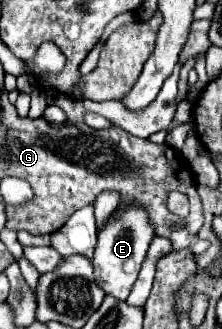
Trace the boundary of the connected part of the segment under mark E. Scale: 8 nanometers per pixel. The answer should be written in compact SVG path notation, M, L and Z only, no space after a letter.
M127 206L119 214L111 214L107 220L105 230L99 232L95 256L93 256L93 280L103 288L105 294L117 296L117 300L127 300L131 294L131 288L139 276L141 262L147 256L149 244L153 240L153 228L149 226L149 216L139 206Z

